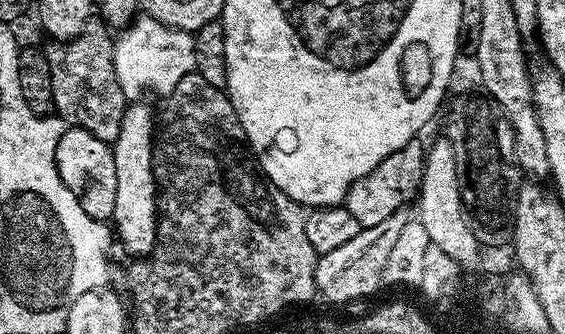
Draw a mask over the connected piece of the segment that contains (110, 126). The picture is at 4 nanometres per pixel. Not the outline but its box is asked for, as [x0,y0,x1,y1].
[44,17,128,145]

